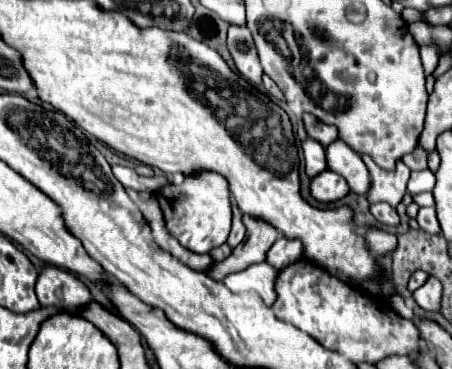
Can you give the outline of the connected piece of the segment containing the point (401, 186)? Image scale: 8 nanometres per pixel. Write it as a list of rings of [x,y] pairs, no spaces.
[[[363,155],[361,159],[371,173],[371,189],[367,191],[367,201],[369,203],[385,201],[391,207],[395,207],[407,191],[407,179],[411,173],[409,167],[403,161],[399,161],[395,171],[385,171],[385,169],[377,167],[369,155]]]

